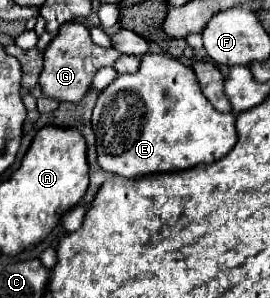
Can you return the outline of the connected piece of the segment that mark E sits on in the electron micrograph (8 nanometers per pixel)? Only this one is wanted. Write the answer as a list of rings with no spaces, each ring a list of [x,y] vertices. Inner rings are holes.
[[[144,54],[138,72],[120,74],[98,96],[92,114],[98,164],[126,178],[210,164],[224,158],[236,144],[234,122],[234,114],[220,114],[210,106],[190,66],[166,54]]]

